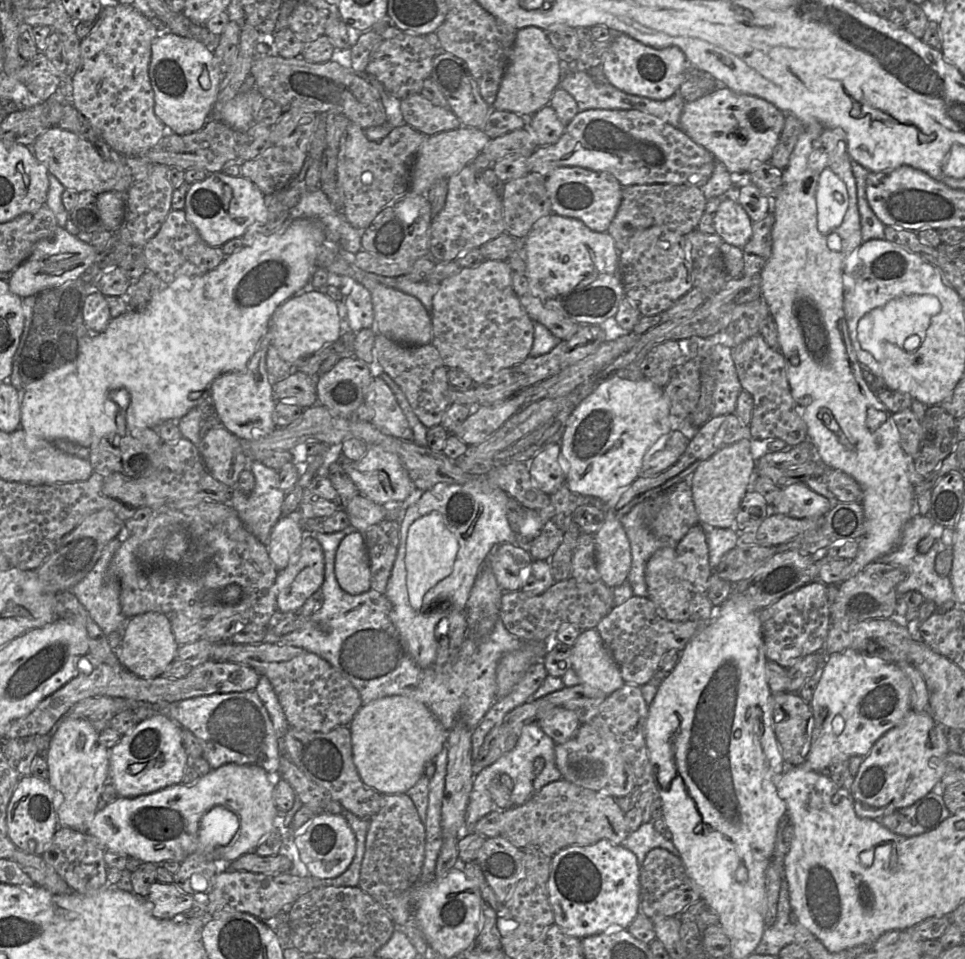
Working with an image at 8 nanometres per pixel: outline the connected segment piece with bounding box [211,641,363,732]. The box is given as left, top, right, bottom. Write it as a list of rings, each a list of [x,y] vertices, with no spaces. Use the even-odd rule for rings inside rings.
[[[229,641],[227,642],[221,642],[214,644],[212,647],[212,655],[211,660],[215,661],[222,661],[222,662],[232,662],[232,663],[238,663],[247,665],[249,667],[254,668],[260,675],[266,676],[269,681],[271,682],[275,693],[279,699],[279,702],[283,708],[283,711],[286,715],[287,721],[290,725],[290,727],[294,727],[299,730],[305,730],[310,732],[329,732],[332,729],[342,726],[342,725],[349,725],[356,715],[357,711],[360,709],[360,707],[363,705],[362,700],[360,697],[359,692],[357,689],[348,681],[346,678],[344,678],[339,671],[337,671],[329,662],[327,662],[322,657],[318,656],[315,653],[309,652],[303,648],[295,647],[295,646],[289,646],[286,644],[279,644],[279,643],[271,643],[271,642],[261,642],[259,644],[233,644]]]

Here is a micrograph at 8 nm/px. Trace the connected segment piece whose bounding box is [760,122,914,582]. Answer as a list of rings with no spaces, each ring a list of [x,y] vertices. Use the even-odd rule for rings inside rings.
[[[819,122],[810,123],[805,126],[800,135],[795,148],[790,156],[787,167],[783,170],[783,185],[774,200],[772,200],[772,210],[774,215],[774,225],[772,229],[772,253],[760,272],[761,277],[761,297],[766,302],[770,315],[777,328],[779,351],[781,352],[786,366],[787,380],[790,386],[792,398],[799,406],[803,421],[807,426],[807,440],[814,448],[816,457],[831,469],[840,470],[851,476],[861,487],[863,496],[860,502],[864,511],[865,533],[858,541],[858,551],[856,556],[849,562],[842,572],[842,582],[857,575],[868,565],[877,561],[881,556],[895,549],[902,536],[905,524],[911,519],[912,505],[914,502],[914,487],[912,485],[911,459],[905,454],[900,443],[899,433],[895,426],[892,413],[879,401],[877,396],[870,390],[868,384],[862,376],[862,365],[857,359],[855,350],[851,343],[847,322],[844,313],[844,285],[843,272],[848,265],[849,259],[862,243],[860,230],[860,216],[857,206],[857,188],[855,178],[851,168],[852,160],[848,154],[845,133],[840,128],[829,128]],[[830,234],[836,234],[841,240],[841,249],[833,251],[827,245]]]

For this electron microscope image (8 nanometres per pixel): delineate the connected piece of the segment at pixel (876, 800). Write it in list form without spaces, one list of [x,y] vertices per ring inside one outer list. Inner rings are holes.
[[[910,710],[904,719],[884,733],[872,746],[861,763],[850,789],[855,813],[864,819],[881,819],[896,810],[906,808],[931,792],[943,774],[943,758],[949,751],[942,724],[936,724],[930,712]]]

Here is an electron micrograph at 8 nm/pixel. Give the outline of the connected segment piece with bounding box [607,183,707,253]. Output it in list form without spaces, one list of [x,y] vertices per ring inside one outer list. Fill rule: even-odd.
[[[656,183],[625,186],[621,204],[607,232],[613,237],[619,253],[637,231],[651,226],[663,226],[685,236],[697,229],[706,201],[701,189],[691,185]]]

